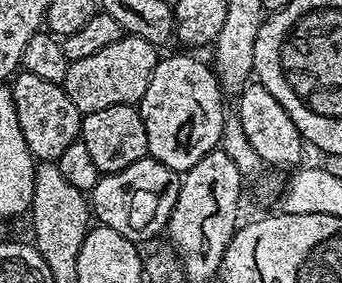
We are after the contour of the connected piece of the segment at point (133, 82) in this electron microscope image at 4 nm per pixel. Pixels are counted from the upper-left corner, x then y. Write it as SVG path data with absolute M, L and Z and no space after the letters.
M124 34L122 39L113 41L113 45L93 53L90 57L81 57L81 61L73 61L65 73L65 81L61 84L63 92L77 105L79 114L84 116L97 113L97 109L109 109L109 105L138 105L145 97L145 89L149 89L149 77L153 77L153 69L157 69L161 58L160 48L154 43L145 41L136 35Z

